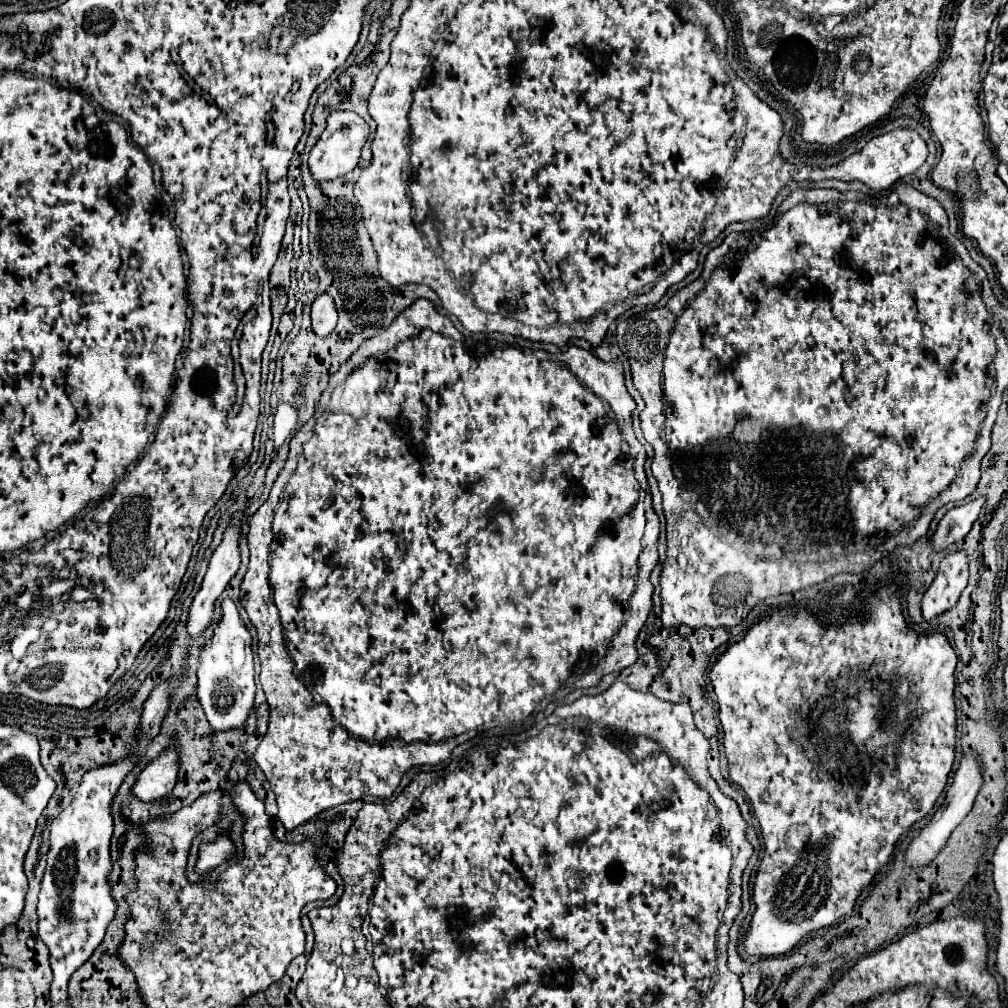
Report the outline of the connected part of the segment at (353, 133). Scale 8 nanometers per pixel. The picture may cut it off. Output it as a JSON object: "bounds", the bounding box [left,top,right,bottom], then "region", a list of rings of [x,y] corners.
{"bounds":[309,111,369,181],"region":[[[335,111],[327,117],[327,127],[309,153],[309,169],[317,181],[331,181],[355,169],[361,149],[369,137],[369,125],[351,111]]]}

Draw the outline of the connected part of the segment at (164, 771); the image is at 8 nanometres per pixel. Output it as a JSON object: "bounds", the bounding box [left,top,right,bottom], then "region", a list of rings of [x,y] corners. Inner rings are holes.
{"bounds":[133,749,179,801],"region":[[[175,749],[163,751],[139,773],[137,783],[133,785],[133,793],[141,801],[153,801],[169,795],[171,789],[175,787],[177,769],[179,769],[177,751]]]}

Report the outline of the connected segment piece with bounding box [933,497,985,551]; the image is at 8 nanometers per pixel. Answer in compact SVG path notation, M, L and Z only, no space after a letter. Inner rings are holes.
M977 497L977 499L973 499L961 507L947 511L945 517L939 521L939 527L933 535L935 549L941 551L947 545L963 539L971 531L971 525L977 521L983 505L985 505L985 497Z

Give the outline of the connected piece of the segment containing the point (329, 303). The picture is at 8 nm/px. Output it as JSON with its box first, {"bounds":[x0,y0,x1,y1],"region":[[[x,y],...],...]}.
{"bounds":[311,293,337,337],"region":[[[325,293],[319,295],[311,305],[311,323],[317,337],[327,337],[337,325],[337,309],[333,299]]]}

